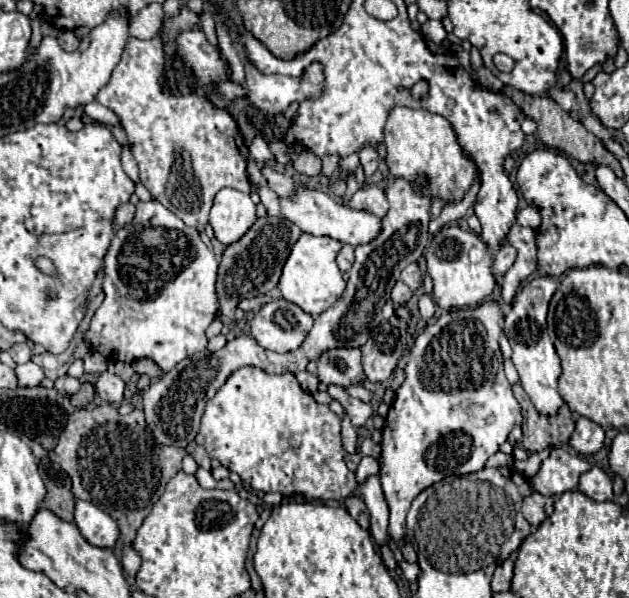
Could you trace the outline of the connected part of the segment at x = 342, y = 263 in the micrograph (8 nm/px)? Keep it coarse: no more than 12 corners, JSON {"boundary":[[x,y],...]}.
{"boundary":[[344,244],[338,254],[340,270],[348,272],[354,248]]}

